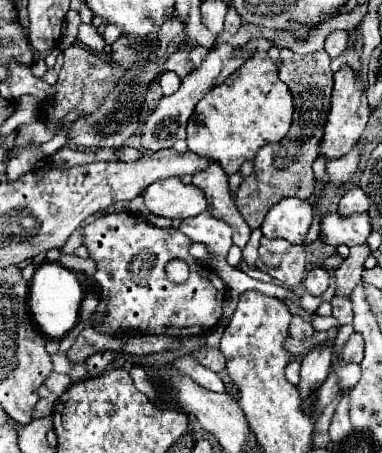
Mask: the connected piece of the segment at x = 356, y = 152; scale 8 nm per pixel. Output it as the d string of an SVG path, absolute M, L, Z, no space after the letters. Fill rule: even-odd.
M355 145L347 155L329 161L329 163L327 163L329 181L331 181L333 185L343 185L343 183L347 183L347 181L355 175L355 171L359 169L359 157L361 157L361 149L359 149L359 145Z

